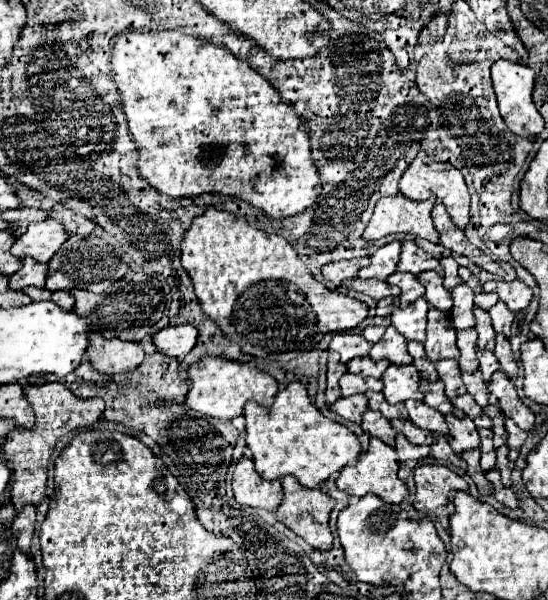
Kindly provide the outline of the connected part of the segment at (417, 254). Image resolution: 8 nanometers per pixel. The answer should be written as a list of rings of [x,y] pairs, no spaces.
[[[405,241],[403,243],[403,251],[401,251],[401,259],[399,259],[399,271],[409,271],[409,273],[417,275],[417,273],[429,271],[429,269],[437,271],[437,273],[443,273],[443,267],[439,265],[437,259],[429,257],[413,241]]]

